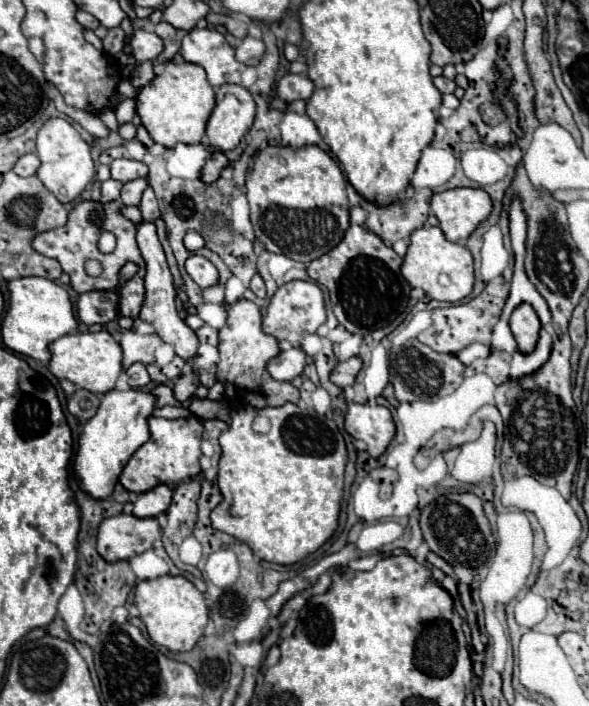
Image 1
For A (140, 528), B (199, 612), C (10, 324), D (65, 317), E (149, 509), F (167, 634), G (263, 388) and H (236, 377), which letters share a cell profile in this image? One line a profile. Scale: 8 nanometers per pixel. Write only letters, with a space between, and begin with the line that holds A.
A
B F
C D
E
G H

